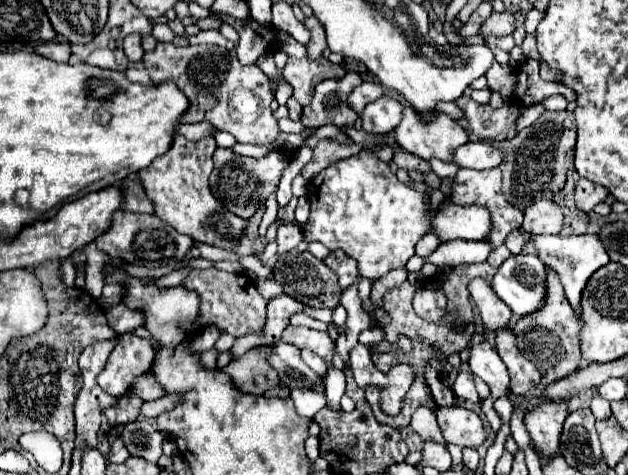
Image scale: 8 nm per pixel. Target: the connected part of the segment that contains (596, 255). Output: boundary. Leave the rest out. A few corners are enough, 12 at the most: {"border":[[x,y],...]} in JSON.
{"border":[[596,233],[528,235],[580,315],[588,277],[610,261]]}

